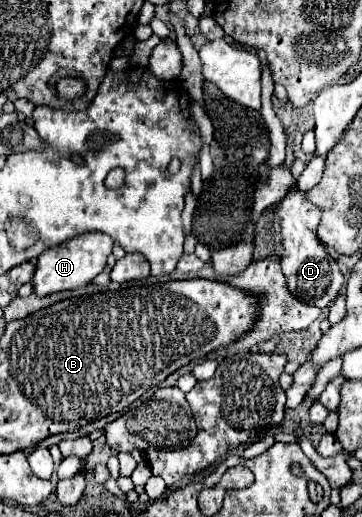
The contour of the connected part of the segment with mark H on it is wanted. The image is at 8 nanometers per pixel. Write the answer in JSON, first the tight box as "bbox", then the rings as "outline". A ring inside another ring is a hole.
{"bbox":[31,233,113,297],"outline":[[[83,233],[61,245],[49,247],[45,253],[41,253],[37,257],[35,273],[31,279],[33,293],[39,297],[45,297],[45,295],[57,293],[57,291],[79,289],[79,287],[89,285],[105,269],[111,249],[113,249],[113,239],[105,233]]]}

